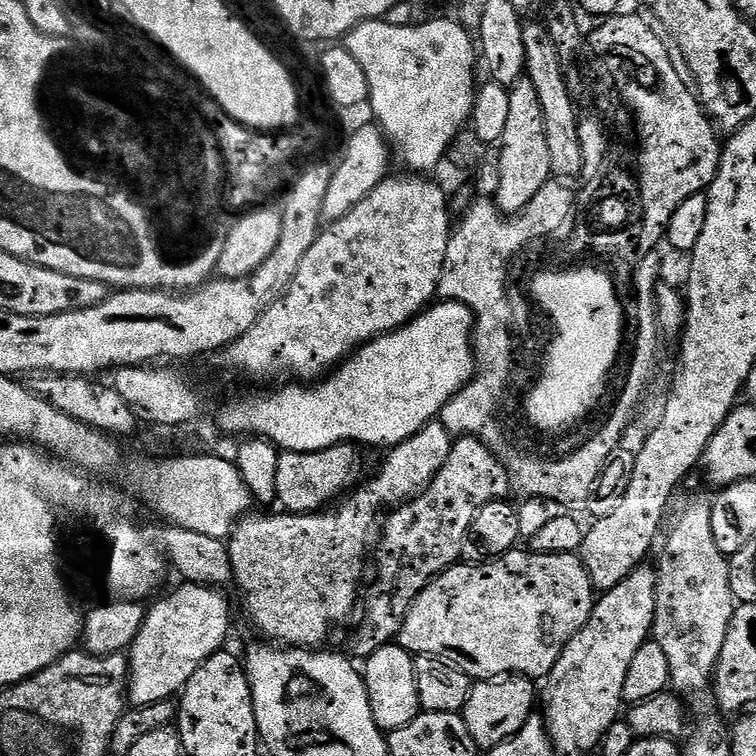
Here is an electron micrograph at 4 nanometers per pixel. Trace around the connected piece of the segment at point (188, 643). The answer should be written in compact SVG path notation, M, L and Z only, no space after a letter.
M184 582L181 588L174 589L169 596L161 595L155 601L157 604L147 611L144 625L138 630L138 638L134 638L130 649L127 699L133 705L172 700L173 697L184 691L186 682L190 682L190 678L194 678L194 670L198 670L198 666L202 666L202 662L206 662L206 658L210 658L227 645L224 643L227 642L228 631L232 628L232 608L228 605L227 598L220 592L223 591L216 586Z

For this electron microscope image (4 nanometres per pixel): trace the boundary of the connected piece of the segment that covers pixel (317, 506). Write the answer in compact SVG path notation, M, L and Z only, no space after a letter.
M336 444L321 452L281 451L276 491L279 507L295 513L319 512L325 507L323 504L330 503L335 496L343 497L349 491L348 483L351 482L352 471L356 468L355 450L357 451L355 447L348 444Z

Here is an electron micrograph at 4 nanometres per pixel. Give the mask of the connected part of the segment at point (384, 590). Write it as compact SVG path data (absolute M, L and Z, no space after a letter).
M461 436L459 439L453 443L452 449L450 450L450 458L446 458L446 466L442 466L442 470L438 470L438 474L430 482L430 486L424 489L419 496L415 496L413 500L409 500L397 507L395 510L389 511L387 513L386 519L382 524L382 531L380 533L380 543L374 552L374 564L376 560L376 581L372 584L372 597L368 601L365 599L362 604L362 612L364 608L364 617L360 620L360 625L352 632L352 641L349 642L347 651L351 653L353 657L360 656L359 658L367 658L374 654L374 650L378 650L382 646L393 643L399 637L402 626L404 625L404 619L406 614L410 610L410 606L418 598L418 594L422 589L426 587L431 580L435 580L441 572L446 571L446 569L452 567L453 564L457 563L461 559L460 556L463 552L466 552L466 541L468 538L468 531L470 530L470 522L474 522L476 517L476 512L482 506L486 506L490 502L495 500L503 500L509 494L508 491L513 491L514 483L513 479L509 475L509 472L505 468L502 461L499 460L495 454L493 454L492 449L484 444L483 441L477 439L475 436Z

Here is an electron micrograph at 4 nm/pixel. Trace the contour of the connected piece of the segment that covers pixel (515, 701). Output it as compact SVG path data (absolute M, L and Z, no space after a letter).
M509 674L494 680L481 680L473 683L472 692L463 710L466 730L470 730L470 738L474 738L477 749L487 750L506 742L534 715L538 704L538 688L535 688L529 677Z

